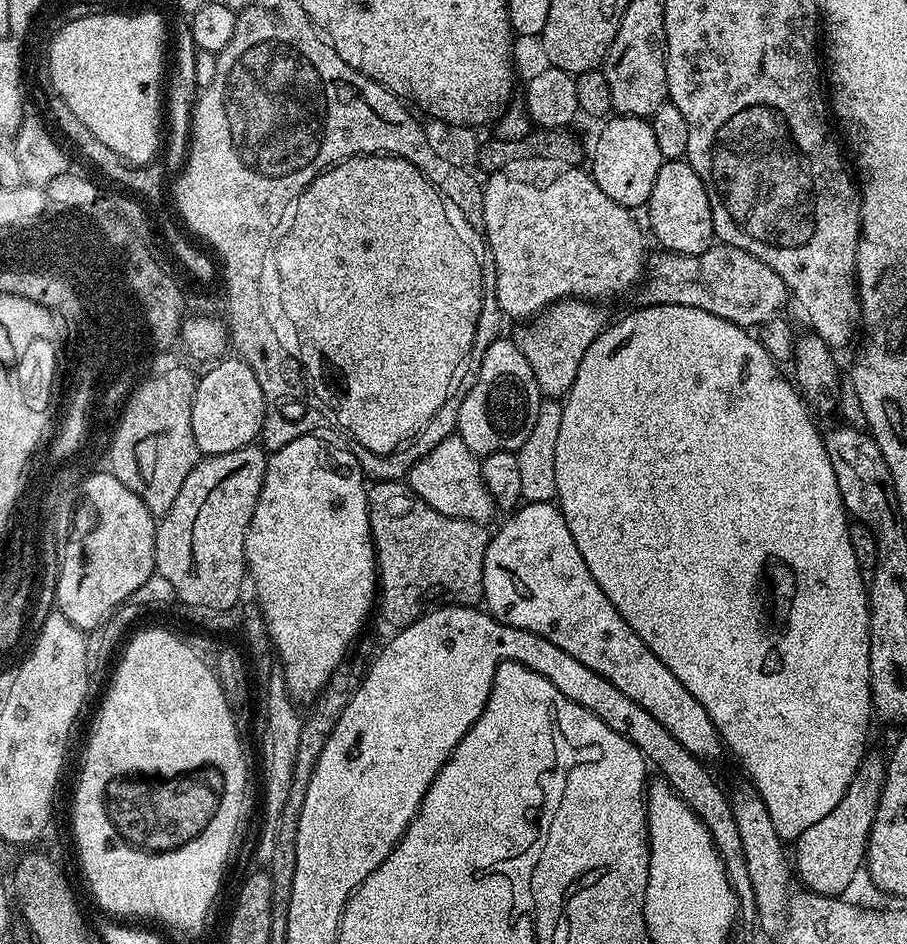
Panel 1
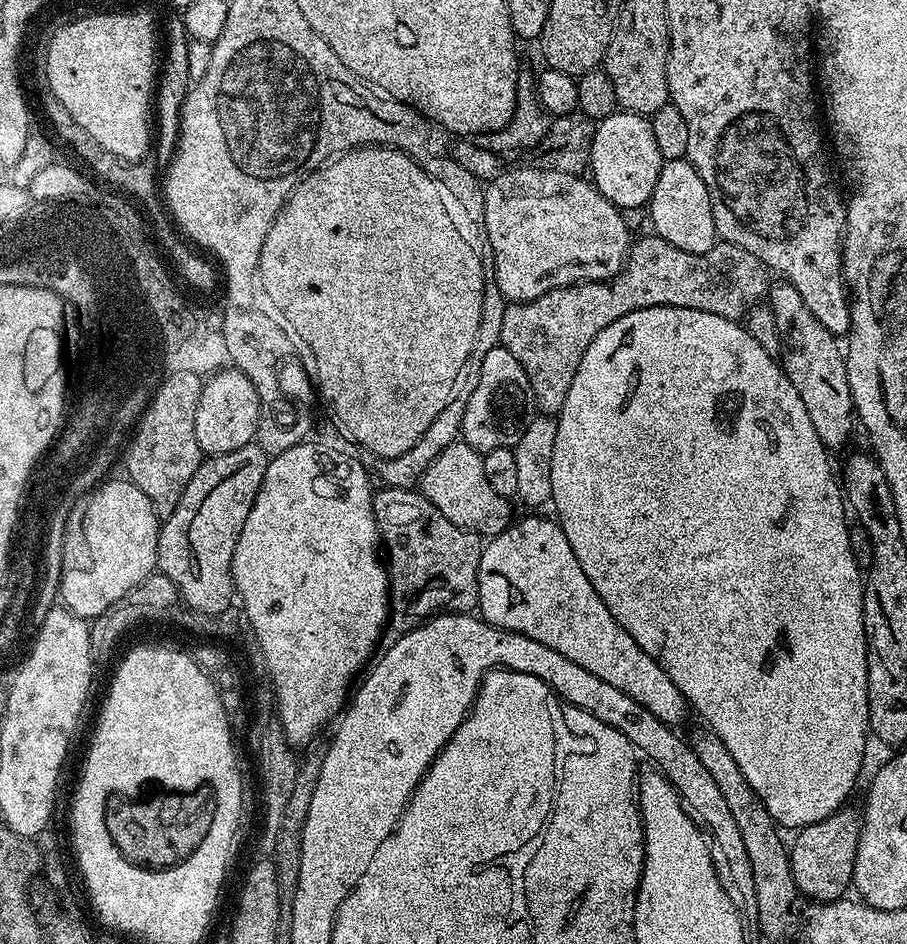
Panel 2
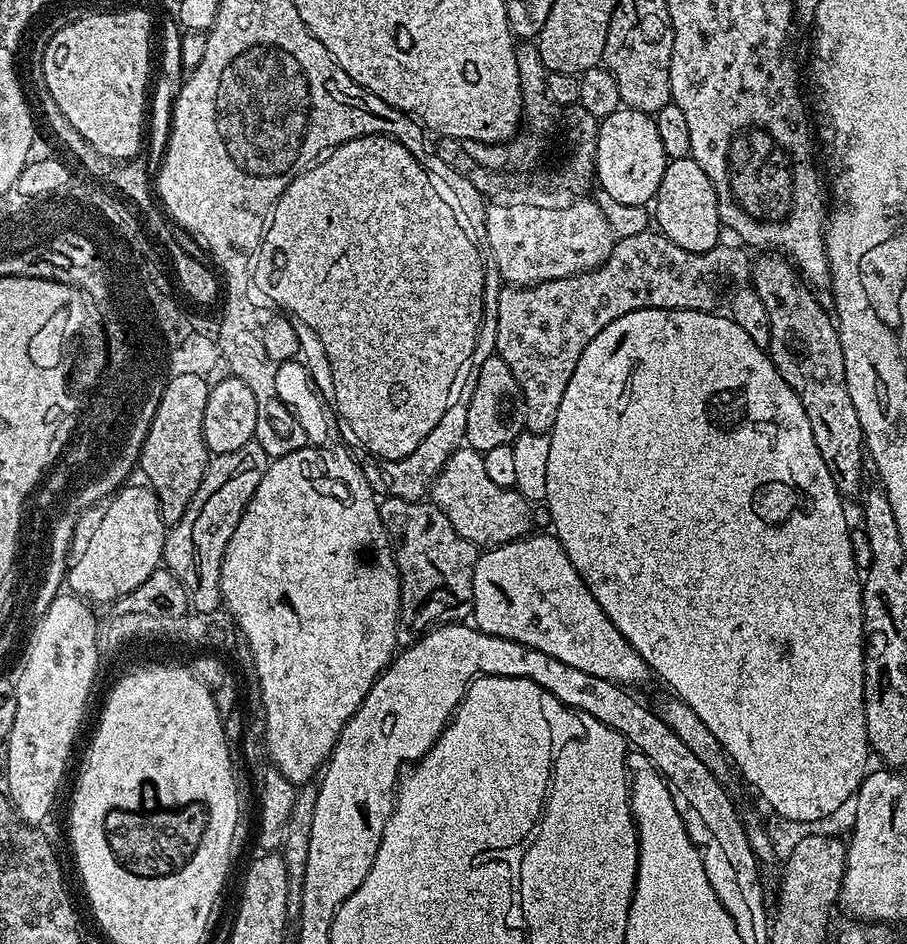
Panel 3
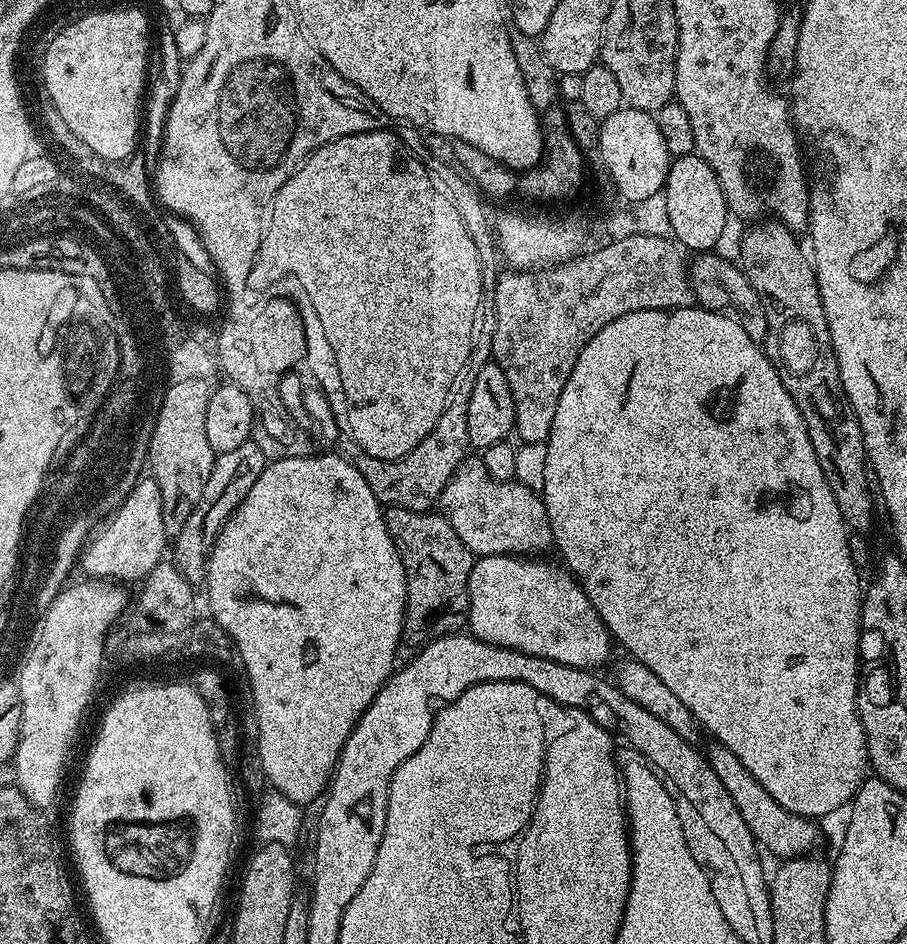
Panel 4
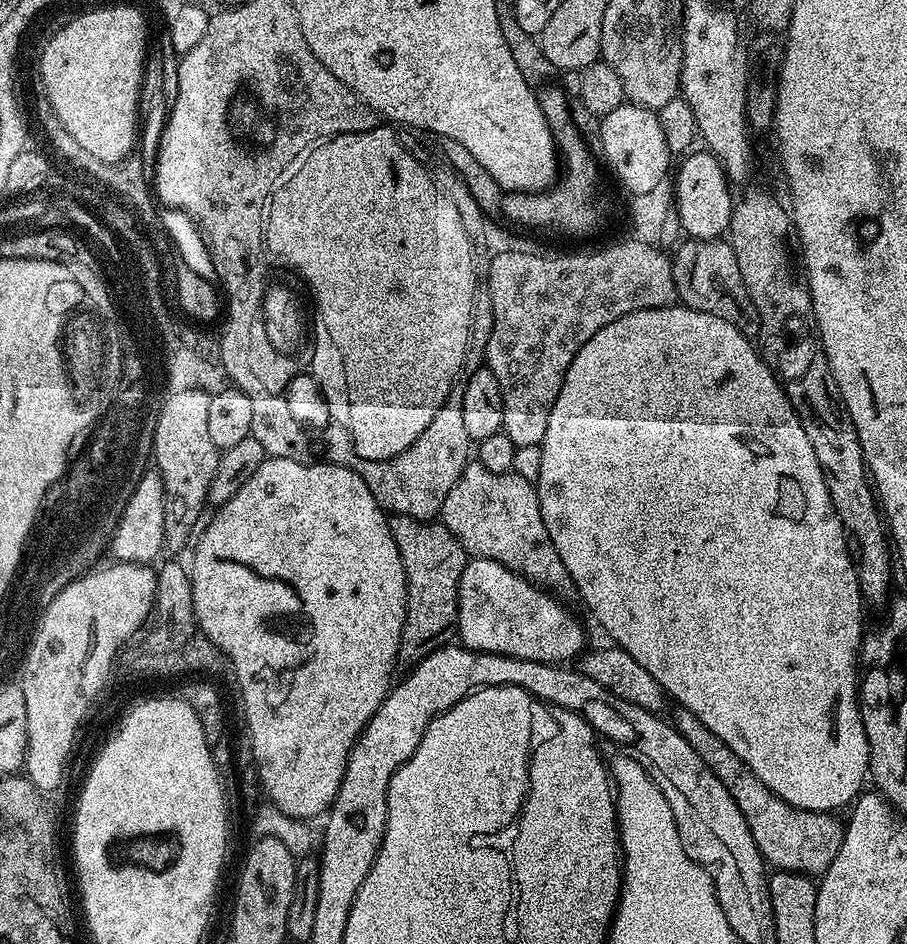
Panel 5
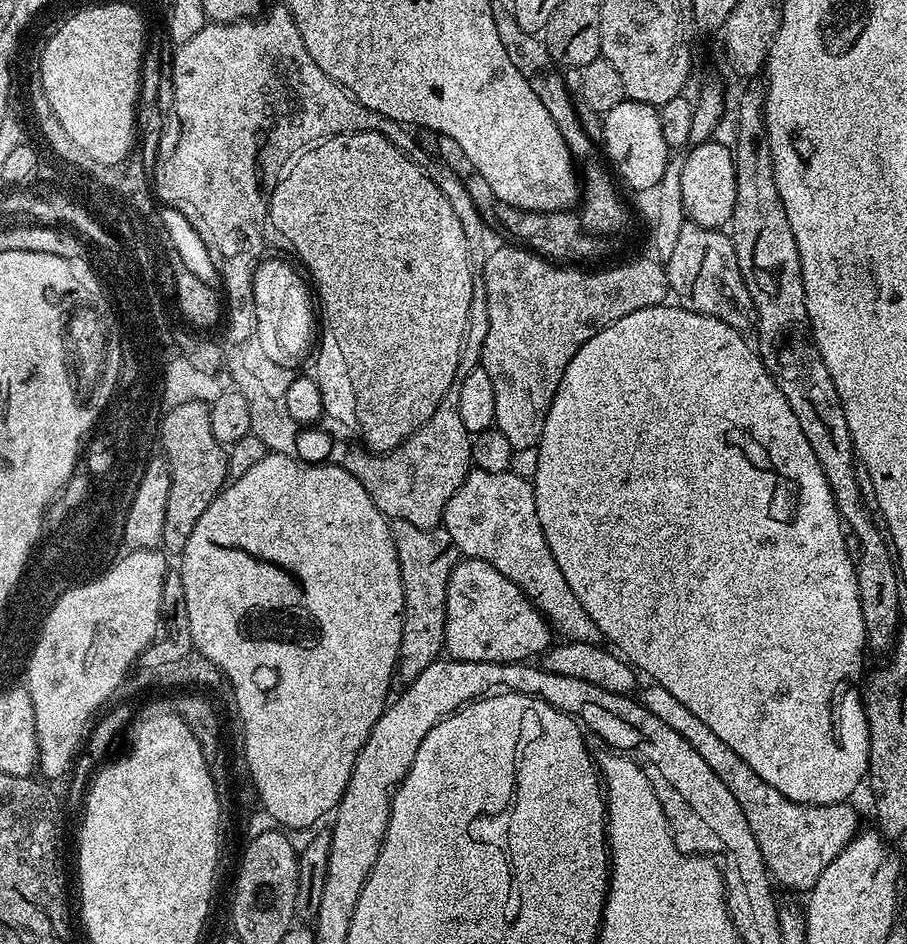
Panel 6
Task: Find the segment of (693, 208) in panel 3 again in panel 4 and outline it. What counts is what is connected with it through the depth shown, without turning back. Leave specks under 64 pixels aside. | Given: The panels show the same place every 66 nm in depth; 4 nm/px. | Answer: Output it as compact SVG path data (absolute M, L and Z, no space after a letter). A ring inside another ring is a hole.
M698 155L678 156L669 163L668 177L664 183L662 193L668 206L669 226L675 243L681 249L689 248L692 254L711 253L716 248L715 244L724 236L728 228L730 213L726 206L726 198L722 194L722 186L718 186L718 174L710 170L710 166Z

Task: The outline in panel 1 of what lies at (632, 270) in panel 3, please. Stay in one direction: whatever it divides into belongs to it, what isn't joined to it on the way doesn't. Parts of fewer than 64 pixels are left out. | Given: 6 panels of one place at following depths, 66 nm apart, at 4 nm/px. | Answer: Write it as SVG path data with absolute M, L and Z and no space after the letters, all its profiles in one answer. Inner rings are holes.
M716 242L700 256L667 250L657 253L656 257L651 257L646 279L639 289L641 305L690 306L718 314L718 318L726 318L726 322L752 330L779 317L784 312L784 303L789 303L790 293L786 282L782 282L782 278L770 270L766 262L754 258L754 254L746 250L738 250L738 246ZM559 300L517 327L520 329L514 333L516 345L530 362L530 370L534 370L541 397L567 397L578 374L578 366L582 366L586 350L590 350L590 342L594 342L594 338L598 338L598 334L606 327L604 312L600 308L603 307L599 303L590 300Z

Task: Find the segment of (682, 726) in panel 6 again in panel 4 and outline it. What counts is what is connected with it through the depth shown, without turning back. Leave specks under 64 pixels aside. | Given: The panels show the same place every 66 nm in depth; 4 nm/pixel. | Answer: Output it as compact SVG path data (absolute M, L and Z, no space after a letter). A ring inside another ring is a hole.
M712 742L709 745L706 759L714 774L718 774L718 782L726 786L726 794L734 798L734 806L738 806L738 814L742 814L742 822L746 822L757 845L765 853L773 852L779 858L809 855L815 849L812 847L820 840L820 828L816 825L819 823L815 819L786 810L786 806L778 806L778 802L774 802L774 798L766 794L762 782L758 782L758 778L754 778L754 774L750 774L750 770L746 770L742 762L738 762L738 754L734 754L734 750L730 750L725 744Z

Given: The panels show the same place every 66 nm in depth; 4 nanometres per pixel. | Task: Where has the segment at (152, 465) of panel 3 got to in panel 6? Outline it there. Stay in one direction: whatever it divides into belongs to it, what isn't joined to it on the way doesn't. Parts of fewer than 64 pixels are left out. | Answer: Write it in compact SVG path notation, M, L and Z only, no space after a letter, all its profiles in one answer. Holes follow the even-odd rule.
M186 401L181 405L167 409L163 413L158 425L158 444L164 447L163 459L168 466L170 474L170 498L166 498L166 519L162 522L162 538L160 544L163 551L169 557L179 557L186 550L186 541L190 539L190 533L194 531L194 525L198 518L206 514L206 506L214 502L214 498L229 483L228 475L228 453L225 445L214 438L214 430L210 430L210 410L208 404L202 401Z

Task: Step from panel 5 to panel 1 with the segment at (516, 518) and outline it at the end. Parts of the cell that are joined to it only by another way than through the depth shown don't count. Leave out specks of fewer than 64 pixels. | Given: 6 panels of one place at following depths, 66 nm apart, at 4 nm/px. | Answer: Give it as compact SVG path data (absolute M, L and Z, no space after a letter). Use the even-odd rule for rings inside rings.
M459 434L438 442L430 454L426 454L408 472L406 483L415 496L420 496L434 510L450 518L462 518L475 524L484 524L494 513L494 505L486 486L482 482L480 460L475 452L462 442Z

